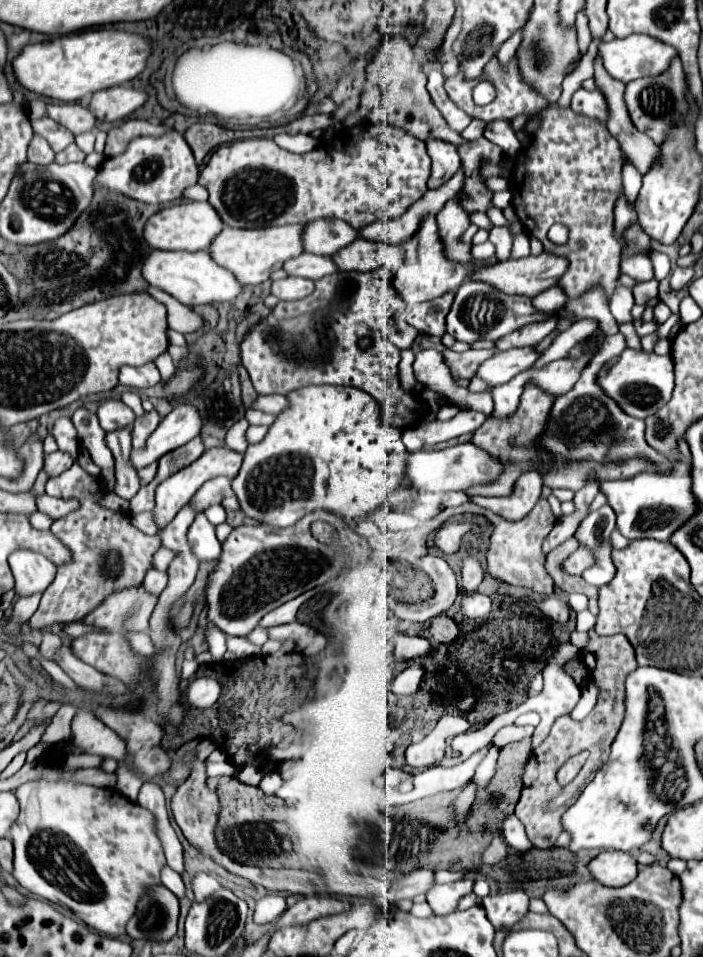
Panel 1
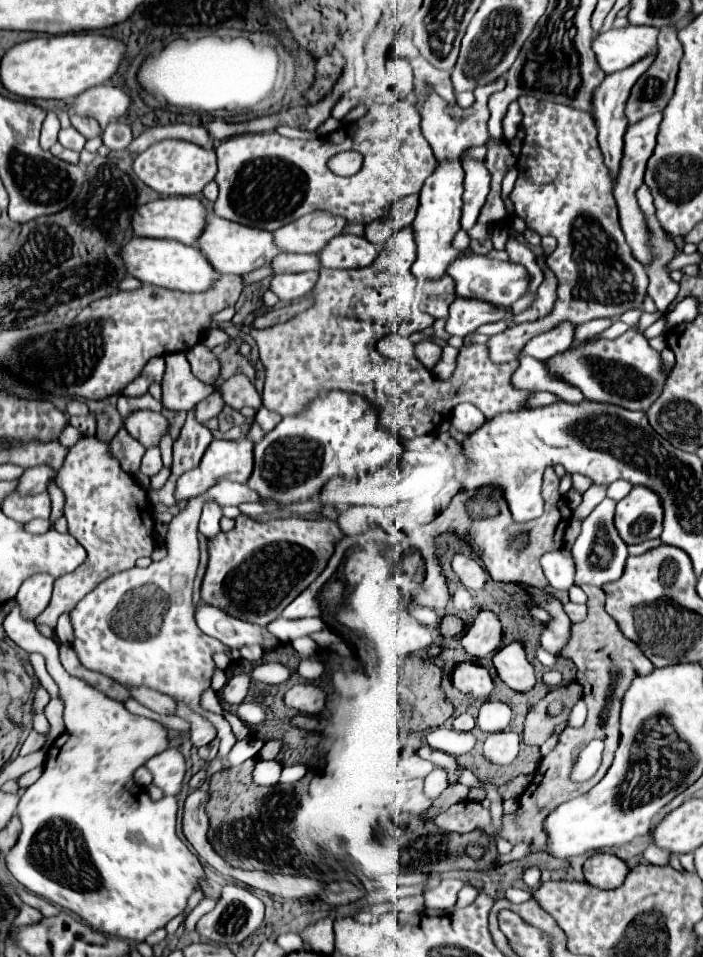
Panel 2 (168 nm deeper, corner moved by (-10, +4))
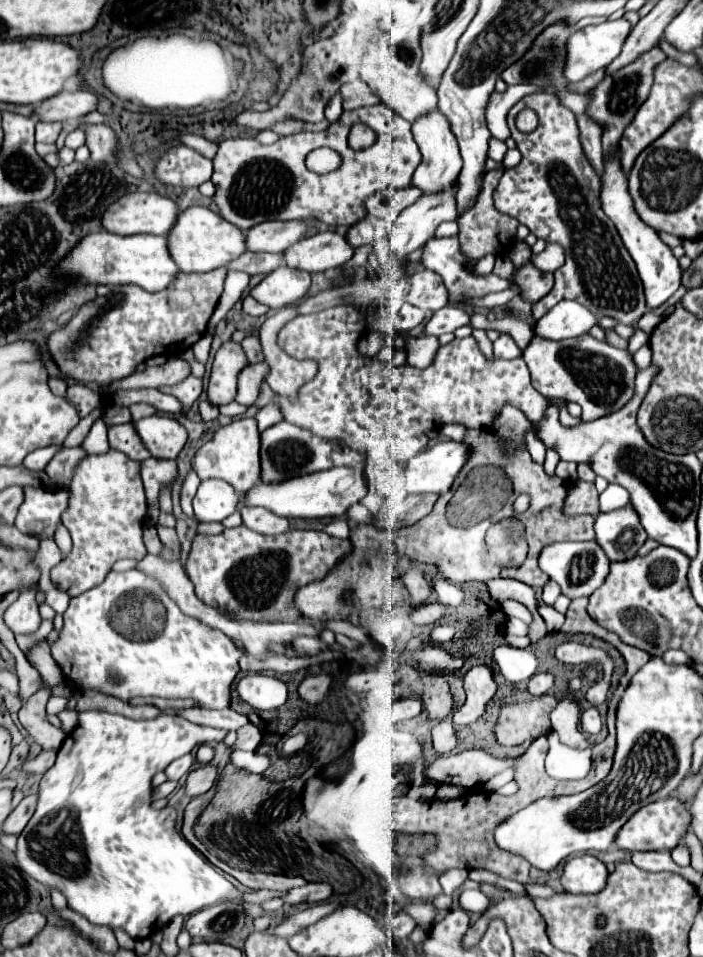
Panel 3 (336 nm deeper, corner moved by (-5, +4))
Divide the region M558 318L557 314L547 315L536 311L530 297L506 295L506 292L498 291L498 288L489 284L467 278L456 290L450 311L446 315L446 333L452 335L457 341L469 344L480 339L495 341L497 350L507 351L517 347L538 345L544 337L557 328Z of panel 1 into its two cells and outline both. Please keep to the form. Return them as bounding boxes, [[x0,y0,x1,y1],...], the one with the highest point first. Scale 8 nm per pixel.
[[446,279,548,344],[495,314,558,351]]

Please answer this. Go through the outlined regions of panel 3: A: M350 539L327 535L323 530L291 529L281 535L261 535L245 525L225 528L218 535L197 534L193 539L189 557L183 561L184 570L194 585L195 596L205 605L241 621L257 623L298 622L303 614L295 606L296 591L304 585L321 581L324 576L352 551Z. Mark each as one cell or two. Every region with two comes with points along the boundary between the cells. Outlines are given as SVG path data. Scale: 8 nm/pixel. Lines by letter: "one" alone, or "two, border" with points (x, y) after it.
A: one

